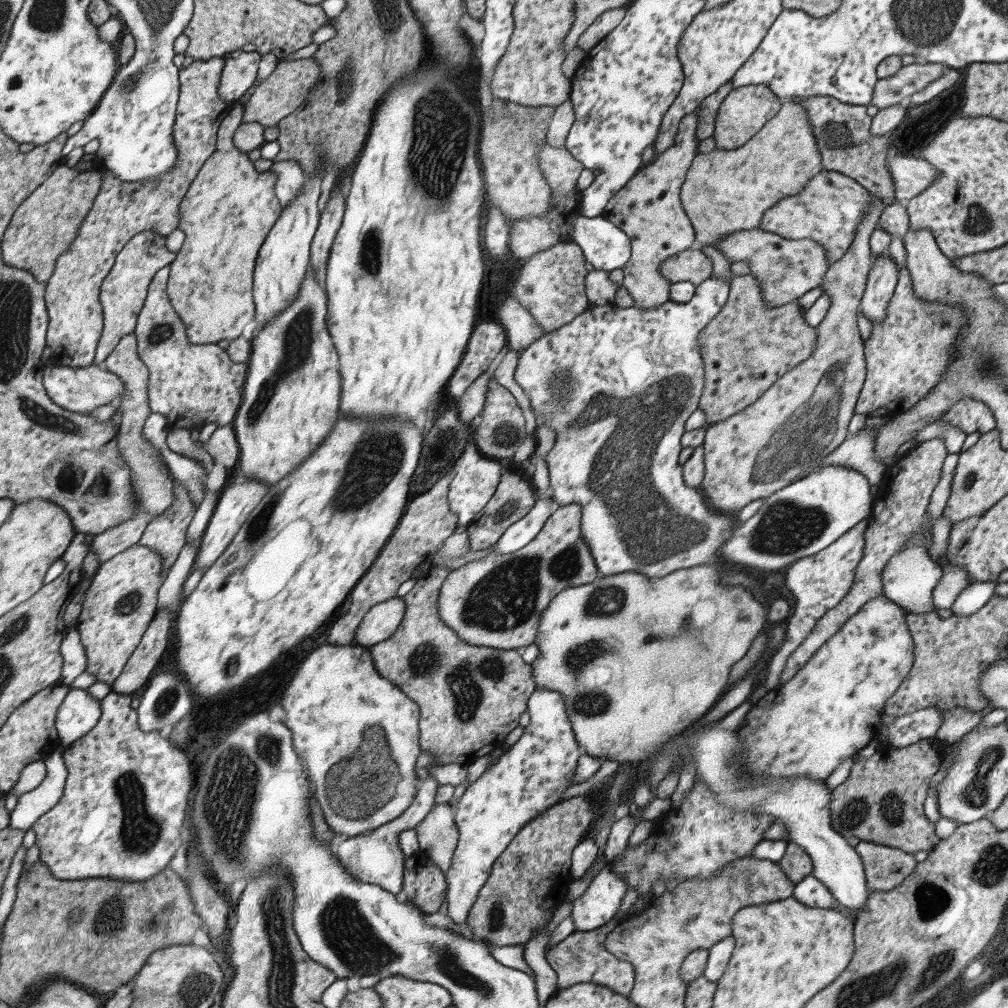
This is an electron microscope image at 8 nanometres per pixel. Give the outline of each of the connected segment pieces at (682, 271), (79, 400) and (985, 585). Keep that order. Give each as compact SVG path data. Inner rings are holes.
M699 246L670 256L660 264L660 273L675 282L692 282L698 286L712 274L712 259Z
M47 364L44 368L42 384L44 385L44 389L46 389L46 394L54 404L77 416L92 414L96 408L100 408L104 404L114 403L118 405L119 399L124 394L124 381L116 374L106 370L104 366L95 364L84 368Z
M997 580L970 583L958 594L958 598L955 598L951 606L953 614L968 616L980 610L994 595L998 584Z

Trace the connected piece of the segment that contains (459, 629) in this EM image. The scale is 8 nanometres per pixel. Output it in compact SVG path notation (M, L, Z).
M582 506L559 507L524 548L510 554L491 553L454 570L438 592L438 613L462 640L500 650L523 650L534 644L540 616L552 598L566 588L599 578L594 557L582 537Z

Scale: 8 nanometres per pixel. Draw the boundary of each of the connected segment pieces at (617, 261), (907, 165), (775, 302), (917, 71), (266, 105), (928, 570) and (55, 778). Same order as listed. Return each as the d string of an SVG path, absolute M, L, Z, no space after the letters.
M601 216L572 219L572 241L582 249L585 260L596 270L624 268L631 256L631 240L615 224Z
M897 154L888 161L888 172L894 180L894 198L908 200L918 196L938 177L938 170L922 158Z
M760 228L740 230L730 236L724 236L714 247L726 256L729 262L742 261L750 265L750 274L758 279L763 300L769 308L798 301L806 292L821 284L831 265L826 257L827 249L820 243L812 239L788 240Z
M925 61L903 66L894 76L877 80L871 104L882 110L894 104L907 103L912 94L927 88L927 84L940 78L946 69L946 64Z
M314 58L280 61L274 72L256 87L243 108L241 122L258 122L263 127L277 126L284 117L305 104L307 96L320 81L321 72L322 68Z
M912 535L906 547L888 559L888 563L880 573L884 595L910 613L930 613L936 610L932 602L932 591L942 577L940 566L931 559L922 544L924 544L922 535Z
M59 748L44 759L48 768L46 779L37 788L18 796L18 804L10 813L10 828L27 831L60 801L67 780L62 754L62 748Z

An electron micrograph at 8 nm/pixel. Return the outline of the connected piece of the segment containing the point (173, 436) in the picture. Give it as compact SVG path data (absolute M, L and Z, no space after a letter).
M174 428L171 431L164 431L164 442L172 452L180 453L192 459L198 459L206 472L213 470L215 462L212 455L204 446L196 446L191 438L191 430L186 428Z

